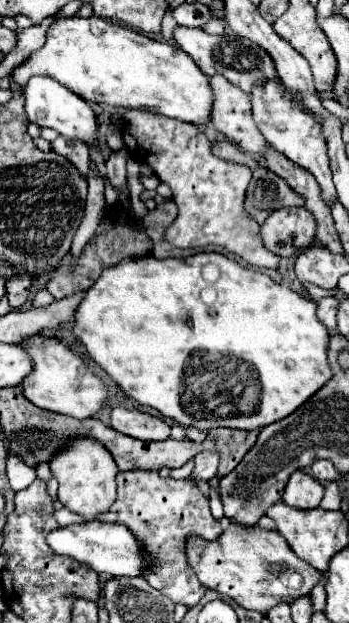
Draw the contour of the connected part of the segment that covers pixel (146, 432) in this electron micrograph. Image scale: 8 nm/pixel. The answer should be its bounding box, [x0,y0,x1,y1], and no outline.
[111,407,171,441]

